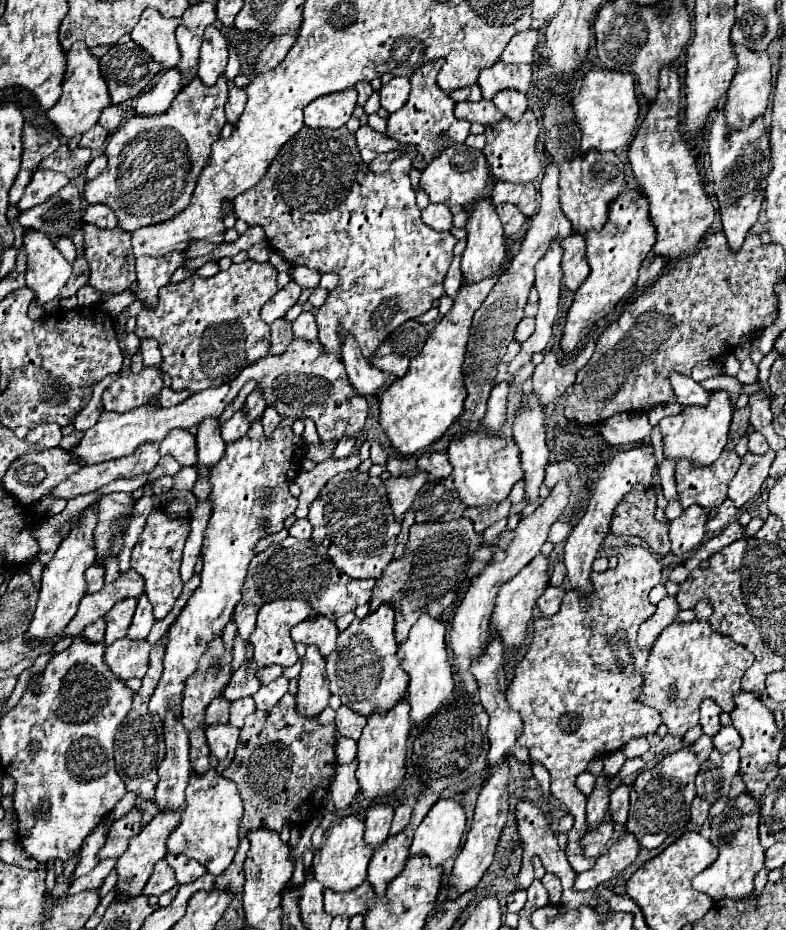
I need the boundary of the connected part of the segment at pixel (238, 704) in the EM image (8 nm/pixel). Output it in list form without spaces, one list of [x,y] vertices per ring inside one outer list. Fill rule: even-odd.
[[[241,697],[237,701],[231,703],[231,725],[235,727],[243,727],[243,719],[247,715],[251,715],[255,711],[255,703],[253,703],[253,697]]]

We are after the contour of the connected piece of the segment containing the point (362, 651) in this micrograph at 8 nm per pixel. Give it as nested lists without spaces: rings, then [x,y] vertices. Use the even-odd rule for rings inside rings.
[[[381,605],[363,619],[355,617],[351,625],[339,633],[337,649],[325,657],[331,693],[339,695],[349,709],[365,717],[373,711],[389,711],[407,695],[409,675],[397,659],[393,617],[395,609],[391,605]]]

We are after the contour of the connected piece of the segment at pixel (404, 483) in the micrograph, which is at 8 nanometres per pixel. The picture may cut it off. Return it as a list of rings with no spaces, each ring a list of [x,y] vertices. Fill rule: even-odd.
[[[419,471],[417,475],[411,475],[411,477],[389,477],[385,481],[389,499],[391,499],[391,509],[395,511],[397,521],[403,519],[403,515],[411,507],[413,499],[417,497],[417,493],[419,493],[419,489],[423,487],[425,481],[427,481],[425,471]]]

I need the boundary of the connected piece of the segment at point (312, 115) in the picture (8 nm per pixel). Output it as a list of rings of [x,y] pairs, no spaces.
[[[355,87],[323,95],[305,107],[305,125],[339,129],[349,121],[349,117],[355,111],[355,105],[357,105]]]

